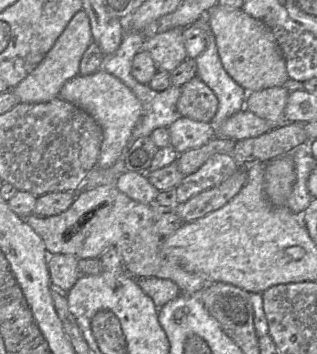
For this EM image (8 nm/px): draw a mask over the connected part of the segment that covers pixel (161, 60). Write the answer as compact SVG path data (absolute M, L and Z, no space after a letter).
M173 28L146 36L142 50L149 52L158 70L171 72L187 59L183 29Z

